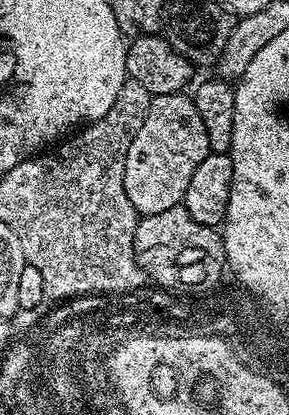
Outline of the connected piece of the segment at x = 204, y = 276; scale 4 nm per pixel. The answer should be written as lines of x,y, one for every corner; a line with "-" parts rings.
182,205
143,216
134,233
134,253
145,276
153,284
168,286
170,291
208,291
226,271
221,232
194,221

